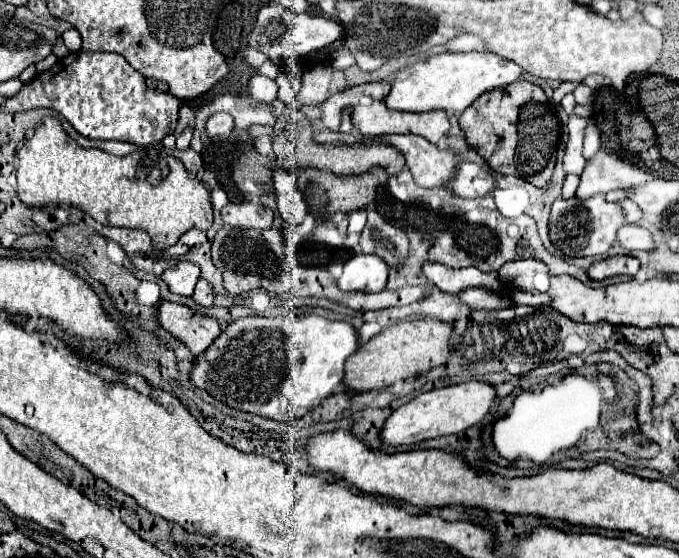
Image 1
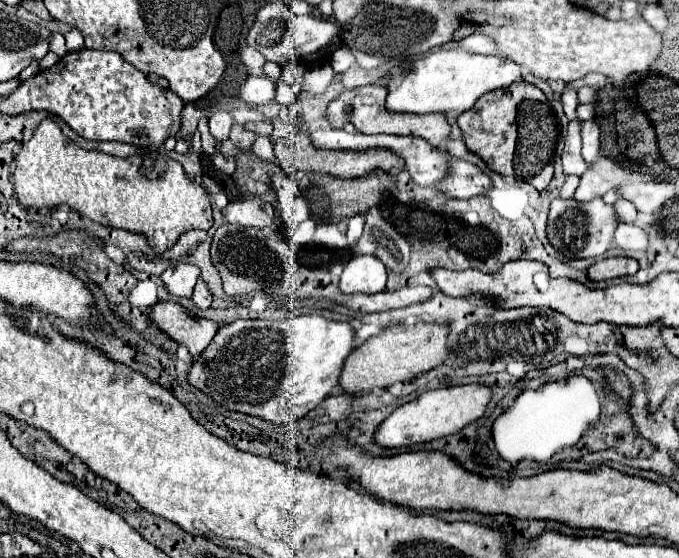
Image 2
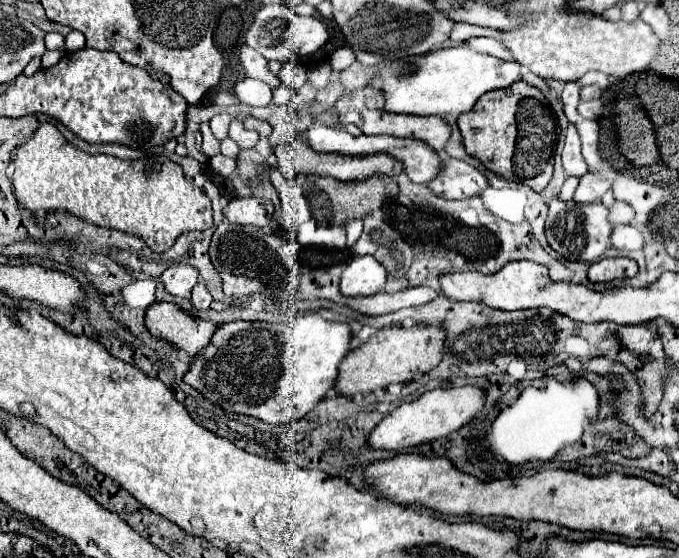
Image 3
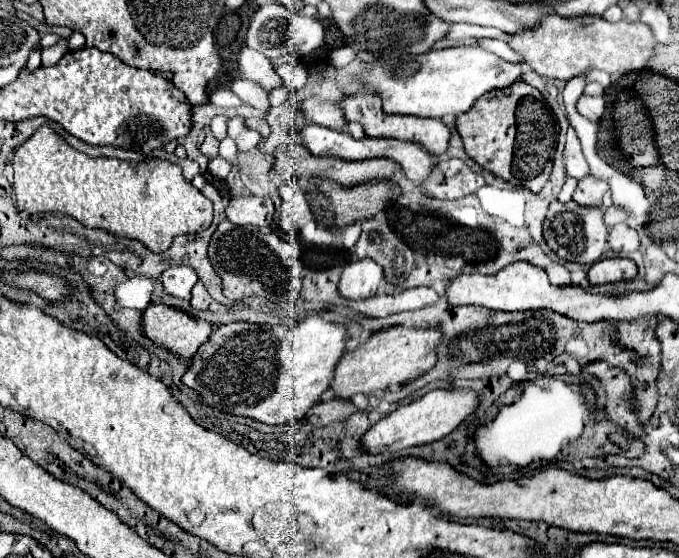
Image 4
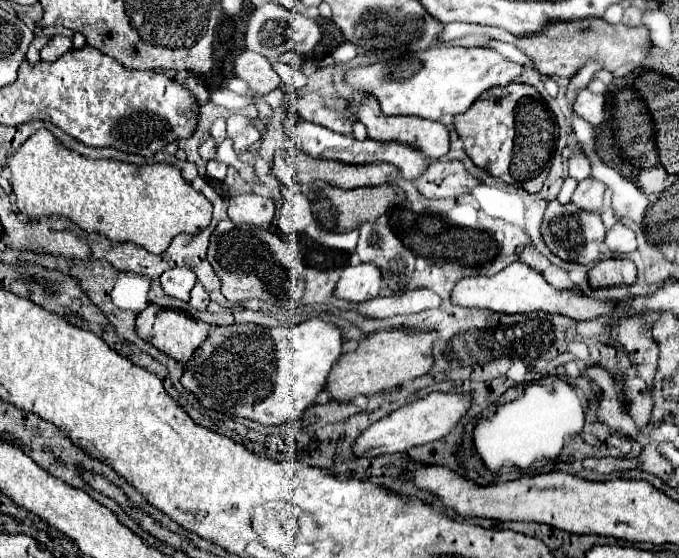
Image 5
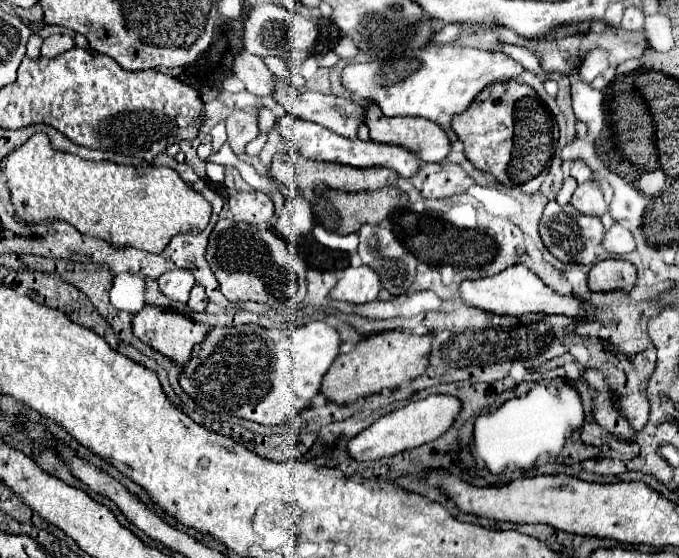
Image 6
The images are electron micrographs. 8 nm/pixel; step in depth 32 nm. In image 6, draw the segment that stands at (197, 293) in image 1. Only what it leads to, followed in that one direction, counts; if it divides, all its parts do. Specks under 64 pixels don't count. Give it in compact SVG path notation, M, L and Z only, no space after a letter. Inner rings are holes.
M196 284L196 286L192 288L192 292L190 292L190 300L188 300L190 310L192 310L192 312L204 312L206 304L208 304L208 296L206 296L206 292L204 292L202 286Z

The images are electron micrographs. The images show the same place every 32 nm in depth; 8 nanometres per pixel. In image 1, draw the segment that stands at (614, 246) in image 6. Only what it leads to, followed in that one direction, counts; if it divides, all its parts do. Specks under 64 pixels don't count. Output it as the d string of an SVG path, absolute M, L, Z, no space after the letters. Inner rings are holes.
M624 224L618 234L616 234L618 242L622 248L626 250L652 250L652 236L646 228L634 226L634 224Z

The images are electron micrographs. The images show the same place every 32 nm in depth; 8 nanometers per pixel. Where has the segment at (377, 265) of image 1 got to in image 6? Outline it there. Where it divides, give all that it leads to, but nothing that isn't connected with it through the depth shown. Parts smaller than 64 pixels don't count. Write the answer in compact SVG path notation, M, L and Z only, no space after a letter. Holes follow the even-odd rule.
M368 266L346 268L338 280L338 284L330 290L332 300L350 302L350 304L366 304L376 300L380 292L380 278Z

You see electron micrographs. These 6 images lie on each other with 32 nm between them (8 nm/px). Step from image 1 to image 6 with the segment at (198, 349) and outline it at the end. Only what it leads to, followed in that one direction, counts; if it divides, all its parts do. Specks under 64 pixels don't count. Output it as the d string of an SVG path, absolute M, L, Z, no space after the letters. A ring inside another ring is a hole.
M144 306L132 318L132 332L134 332L136 338L140 338L144 344L154 348L162 356L170 358L172 362L186 364L190 360L190 352L192 352L194 344L200 344L204 340L204 336L208 334L208 326L204 326L200 322L194 322L194 320L182 316L182 314L162 310L158 306Z

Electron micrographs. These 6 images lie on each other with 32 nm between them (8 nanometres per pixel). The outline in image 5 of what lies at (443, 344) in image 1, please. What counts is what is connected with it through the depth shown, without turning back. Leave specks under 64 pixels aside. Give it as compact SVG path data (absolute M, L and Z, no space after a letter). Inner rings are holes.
M384 330L370 334L360 340L354 352L346 352L332 366L332 376L328 376L328 388L332 400L352 402L358 394L370 396L394 386L400 386L408 380L414 380L426 374L432 368L432 344L436 332L412 332L412 330Z

